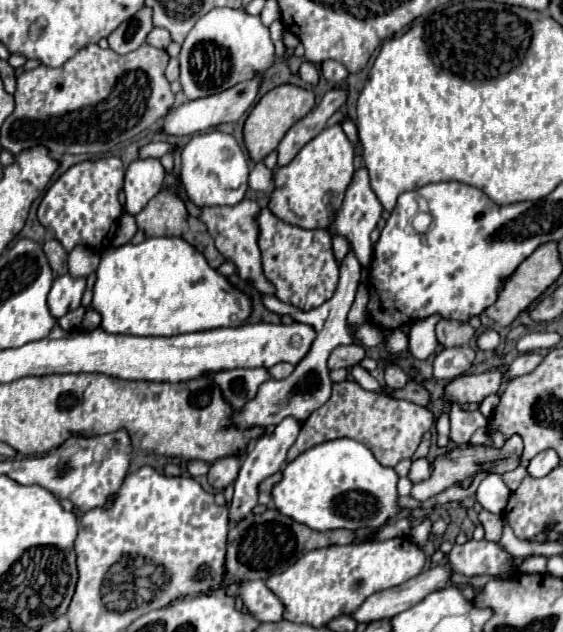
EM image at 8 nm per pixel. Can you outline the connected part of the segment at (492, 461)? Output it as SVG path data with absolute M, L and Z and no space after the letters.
M512 437L504 443L502 449L490 449L490 447L484 447L484 445L466 445L466 447L458 447L442 457L438 457L434 461L434 471L430 475L430 479L426 481L420 481L418 487L412 487L410 495L418 501L428 501L430 497L442 493L444 489L468 479L468 477L474 477L478 471L490 471L490 473L498 473L498 475L504 475L512 469L516 469L516 465L520 463L520 455L522 455L522 441L520 437Z

